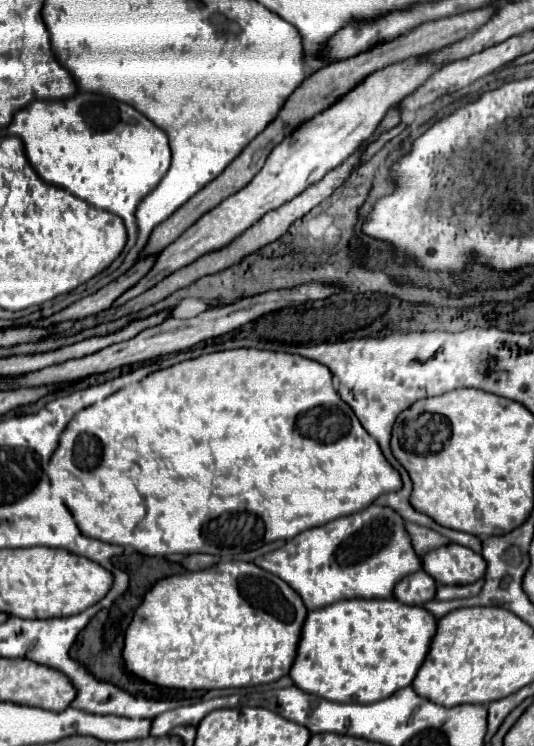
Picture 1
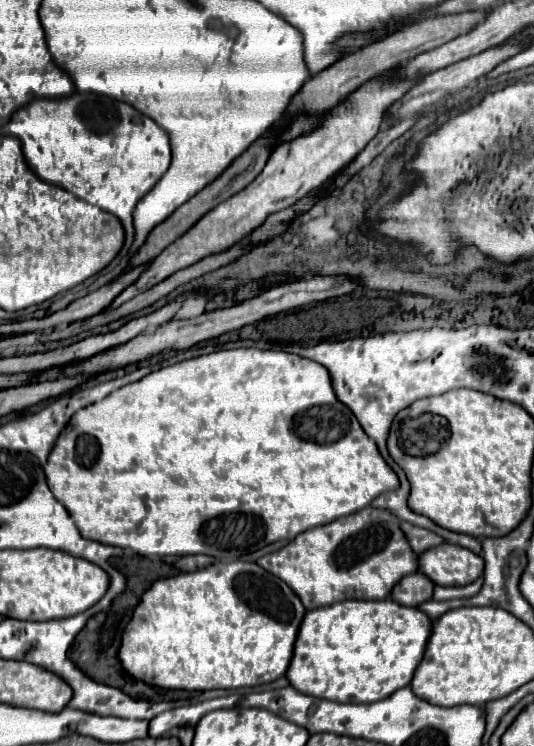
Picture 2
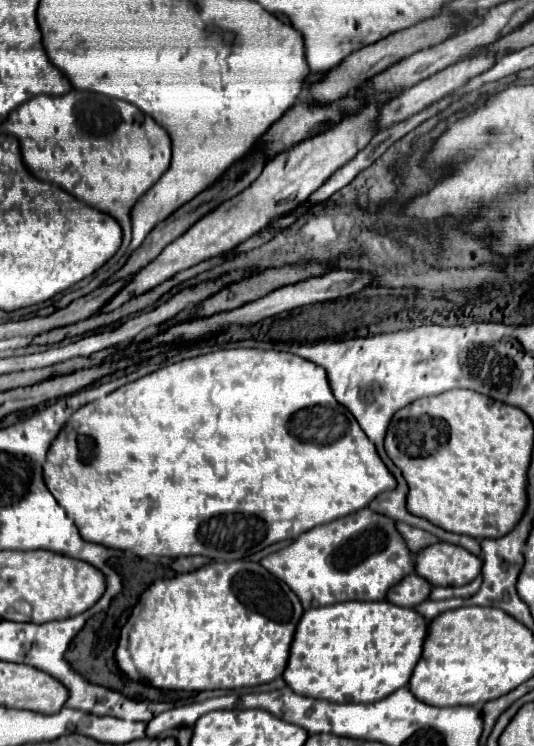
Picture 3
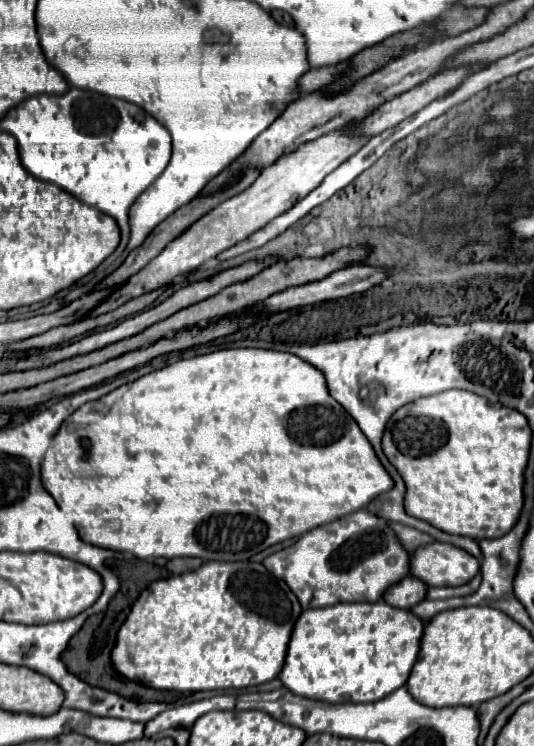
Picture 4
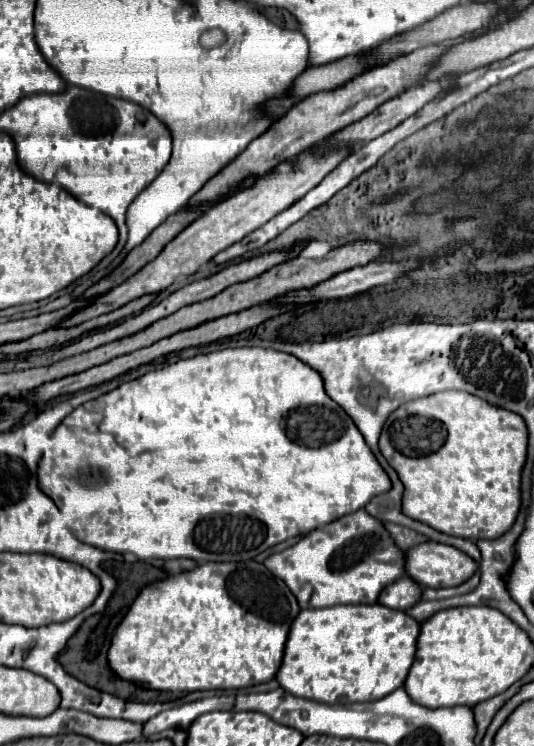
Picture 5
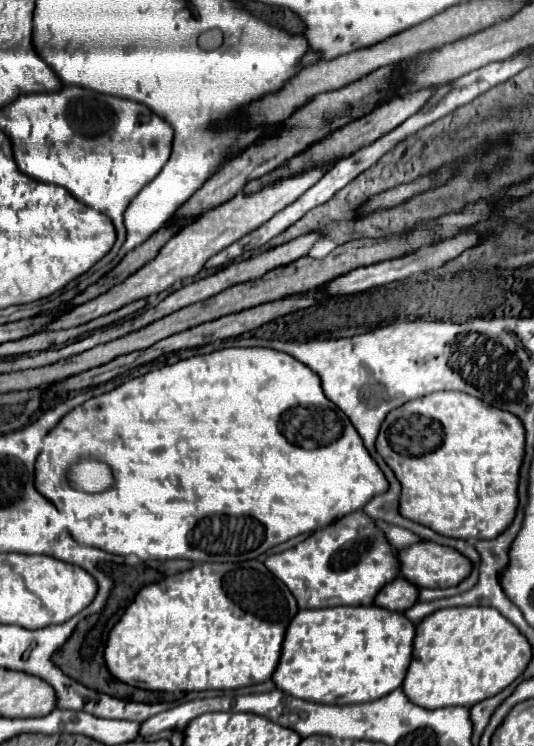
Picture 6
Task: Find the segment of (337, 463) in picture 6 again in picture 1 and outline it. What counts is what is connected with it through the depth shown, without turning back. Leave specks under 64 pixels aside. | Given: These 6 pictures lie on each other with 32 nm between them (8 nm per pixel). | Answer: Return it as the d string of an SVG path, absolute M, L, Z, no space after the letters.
M238 348L204 354L194 360L184 360L170 368L148 374L136 384L114 392L96 406L80 410L62 432L58 448L54 450L46 474L50 484L56 482L64 488L64 504L72 512L80 532L84 536L96 538L100 542L132 546L144 556L168 556L168 554L214 554L214 556L234 556L244 550L260 548L260 518L264 522L262 542L290 540L296 534L332 522L340 516L348 516L368 508L380 494L398 490L402 486L400 474L386 462L380 452L378 442L360 426L356 414L348 404L340 400L334 390L332 374L320 362L302 358L298 354L256 350L256 348Z

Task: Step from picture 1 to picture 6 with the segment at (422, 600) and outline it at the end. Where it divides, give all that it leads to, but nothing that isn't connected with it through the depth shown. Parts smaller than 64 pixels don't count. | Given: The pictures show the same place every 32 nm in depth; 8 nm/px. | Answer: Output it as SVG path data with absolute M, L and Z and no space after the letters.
M396 578L386 584L374 598L374 604L380 608L388 608L392 612L406 612L418 600L418 588L414 588L408 580Z

